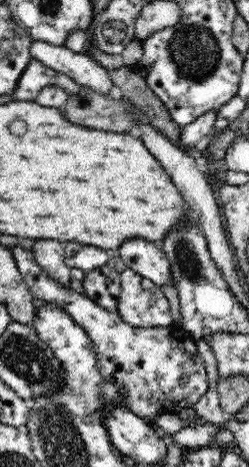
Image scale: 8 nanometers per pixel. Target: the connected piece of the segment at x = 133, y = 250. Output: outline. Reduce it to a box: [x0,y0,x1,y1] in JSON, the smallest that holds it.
[117,238,173,285]

